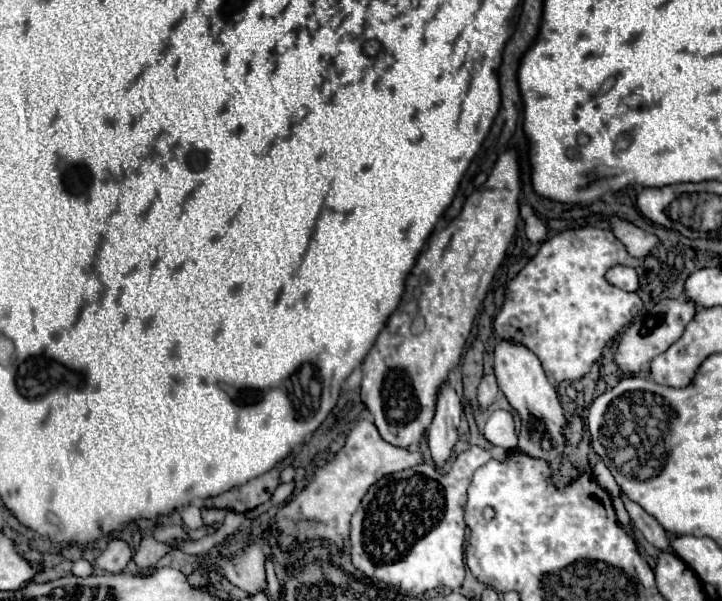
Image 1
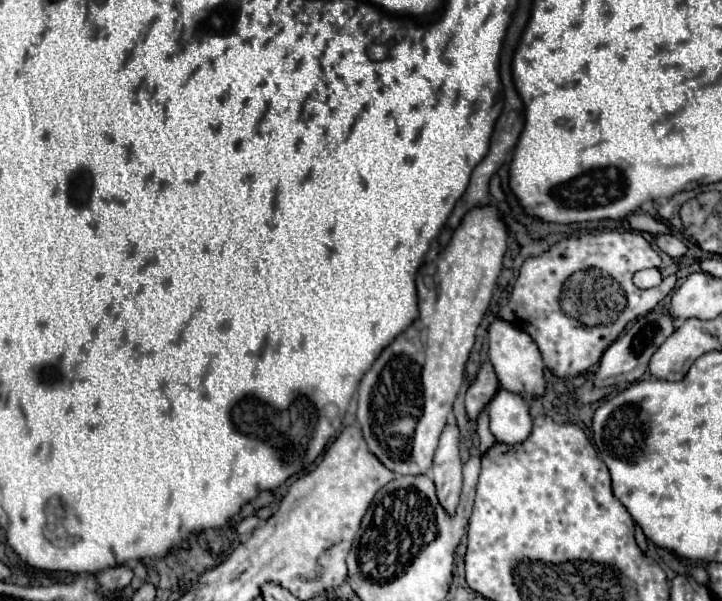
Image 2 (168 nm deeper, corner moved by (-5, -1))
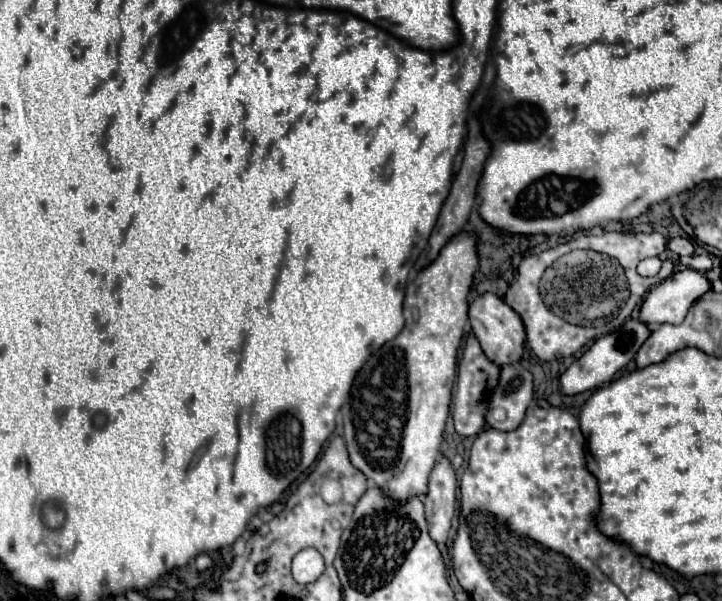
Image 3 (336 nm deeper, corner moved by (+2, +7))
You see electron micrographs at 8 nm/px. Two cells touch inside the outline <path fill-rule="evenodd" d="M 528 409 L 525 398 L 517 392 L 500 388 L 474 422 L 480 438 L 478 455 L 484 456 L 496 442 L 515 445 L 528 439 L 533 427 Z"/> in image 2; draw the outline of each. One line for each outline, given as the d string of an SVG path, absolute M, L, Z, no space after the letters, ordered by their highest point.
M504 388L497 391L487 406L489 428L497 442L515 445L528 439L533 419L525 398Z
M487 408L482 410L478 420L475 420L474 423L476 424L476 433L480 438L477 453L478 455L484 456L484 453L486 453L486 451L488 451L488 449L497 442L489 428L489 413Z

